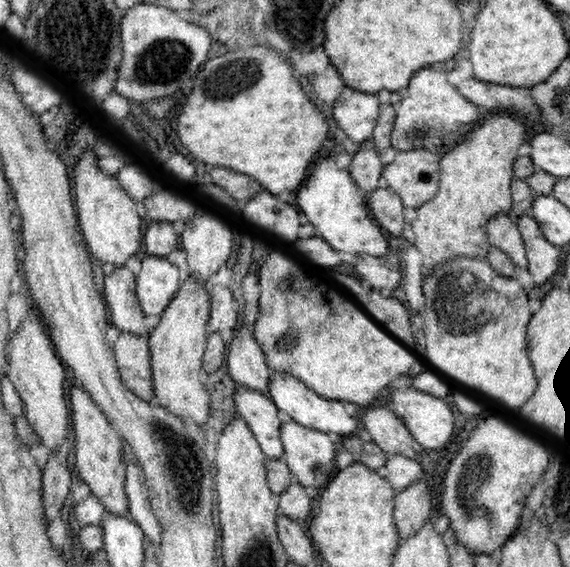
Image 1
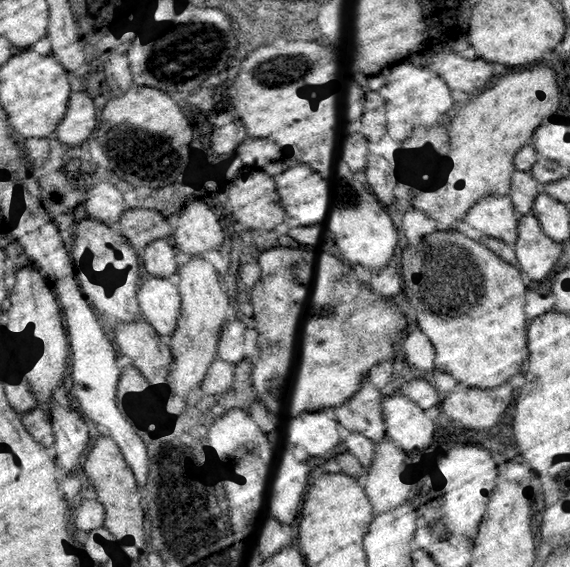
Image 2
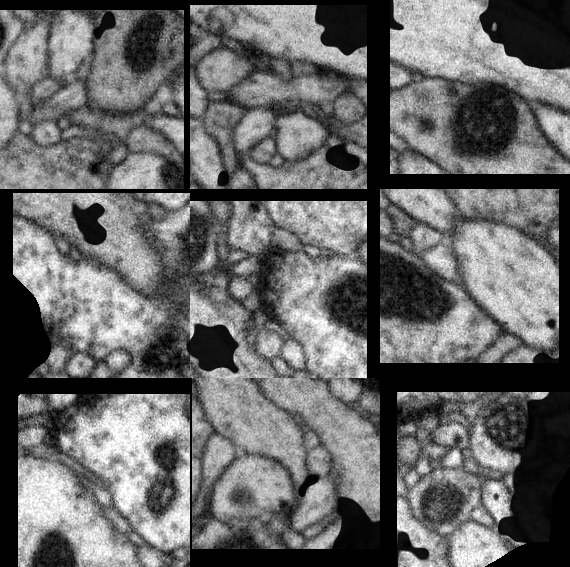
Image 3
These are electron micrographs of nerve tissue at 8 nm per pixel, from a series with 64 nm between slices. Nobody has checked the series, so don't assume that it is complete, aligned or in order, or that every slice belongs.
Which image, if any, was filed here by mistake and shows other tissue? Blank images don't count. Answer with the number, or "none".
3

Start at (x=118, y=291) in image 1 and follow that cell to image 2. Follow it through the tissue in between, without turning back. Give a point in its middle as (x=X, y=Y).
(x=138, y=339)

